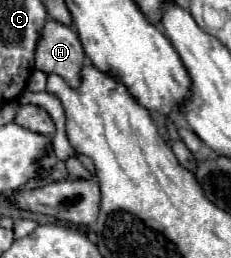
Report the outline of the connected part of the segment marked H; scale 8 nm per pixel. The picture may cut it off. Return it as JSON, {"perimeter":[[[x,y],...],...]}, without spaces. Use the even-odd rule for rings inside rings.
{"perimeter":[[[47,21],[37,43],[35,67],[47,75],[55,73],[63,77],[71,89],[77,89],[81,85],[83,65],[85,53],[75,29],[57,21]]]}

